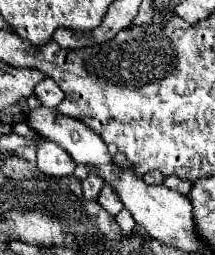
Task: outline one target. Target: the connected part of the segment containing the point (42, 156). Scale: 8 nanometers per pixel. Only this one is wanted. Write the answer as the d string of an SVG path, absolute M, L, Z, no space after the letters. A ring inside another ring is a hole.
M41 143L39 149L37 149L37 169L41 173L47 173L49 177L63 177L63 175L71 175L73 173L75 163L57 145Z

